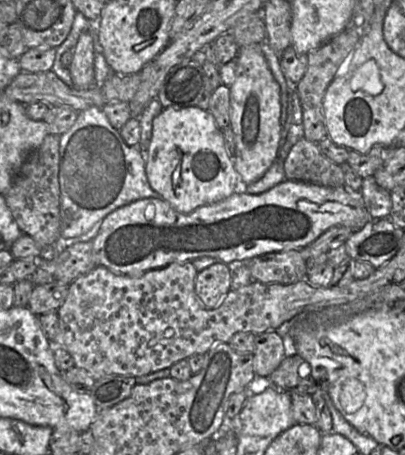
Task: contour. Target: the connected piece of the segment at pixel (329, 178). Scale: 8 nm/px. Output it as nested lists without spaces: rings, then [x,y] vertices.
[[[300,136],[284,160],[287,180],[328,187],[345,186],[340,165],[331,161],[320,150],[318,143]]]

